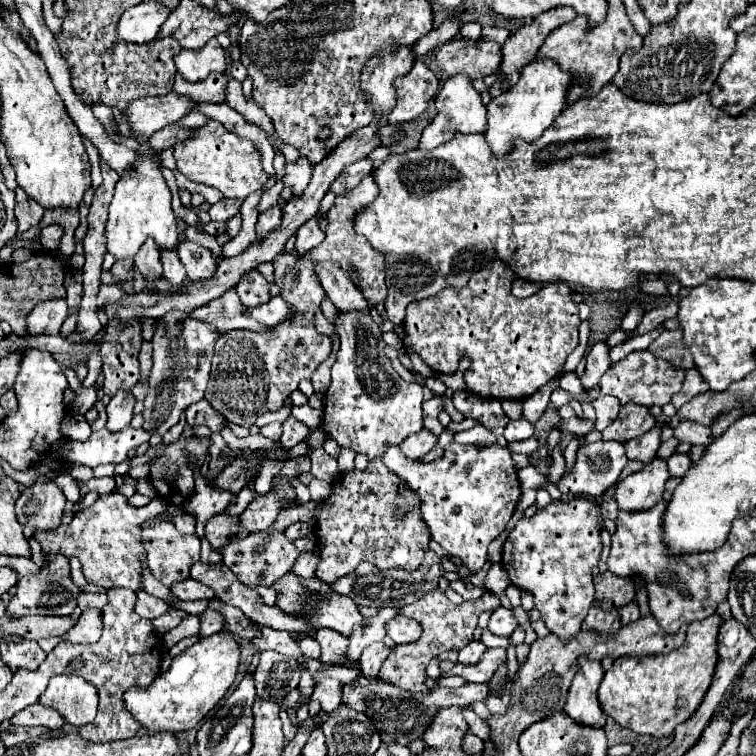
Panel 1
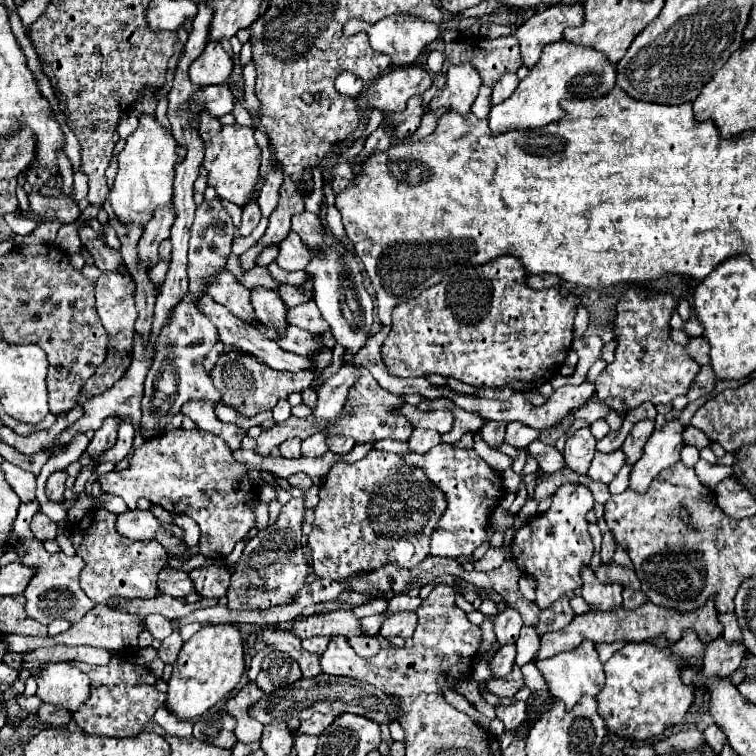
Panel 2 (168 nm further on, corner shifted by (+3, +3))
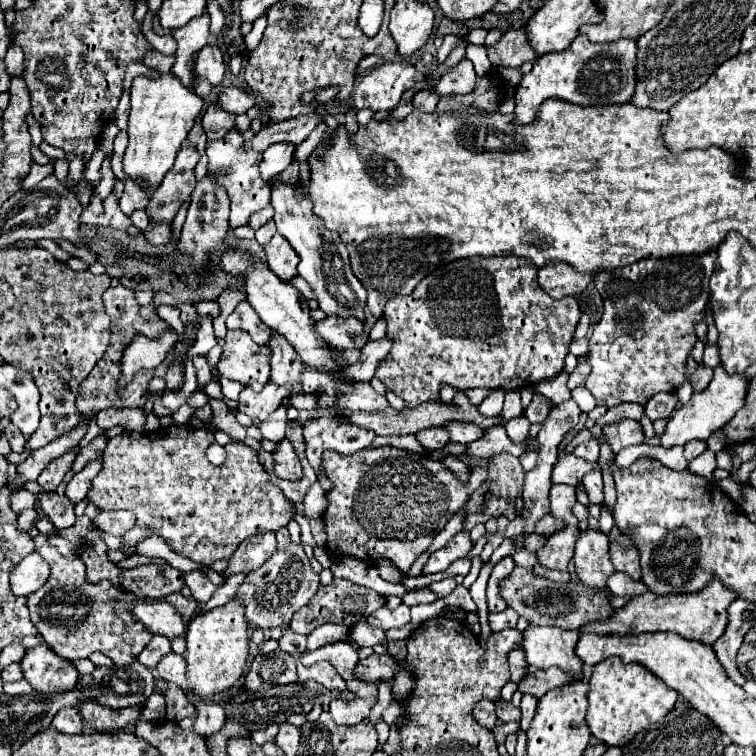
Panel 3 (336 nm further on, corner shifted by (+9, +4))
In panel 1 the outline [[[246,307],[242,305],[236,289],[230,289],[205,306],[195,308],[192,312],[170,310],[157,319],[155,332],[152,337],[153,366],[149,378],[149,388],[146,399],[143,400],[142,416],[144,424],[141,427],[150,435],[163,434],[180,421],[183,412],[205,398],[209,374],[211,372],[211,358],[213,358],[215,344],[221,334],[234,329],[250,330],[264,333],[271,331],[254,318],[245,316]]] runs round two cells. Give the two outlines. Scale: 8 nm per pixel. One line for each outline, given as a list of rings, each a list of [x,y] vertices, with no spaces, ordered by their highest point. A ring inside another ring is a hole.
[[[230,289],[205,306],[195,308],[189,313],[189,316],[216,325],[221,334],[234,329],[250,330],[256,333],[271,331],[270,326],[265,326],[254,318],[246,317],[245,309],[236,289]]]
[[[170,310],[162,315],[157,319],[155,328],[151,339],[153,366],[149,376],[150,386],[141,413],[144,417],[141,428],[150,435],[166,432],[180,421],[187,408],[205,398],[212,367],[211,358],[216,341],[221,337],[221,331],[216,325],[197,320],[190,317],[189,312],[179,310]]]

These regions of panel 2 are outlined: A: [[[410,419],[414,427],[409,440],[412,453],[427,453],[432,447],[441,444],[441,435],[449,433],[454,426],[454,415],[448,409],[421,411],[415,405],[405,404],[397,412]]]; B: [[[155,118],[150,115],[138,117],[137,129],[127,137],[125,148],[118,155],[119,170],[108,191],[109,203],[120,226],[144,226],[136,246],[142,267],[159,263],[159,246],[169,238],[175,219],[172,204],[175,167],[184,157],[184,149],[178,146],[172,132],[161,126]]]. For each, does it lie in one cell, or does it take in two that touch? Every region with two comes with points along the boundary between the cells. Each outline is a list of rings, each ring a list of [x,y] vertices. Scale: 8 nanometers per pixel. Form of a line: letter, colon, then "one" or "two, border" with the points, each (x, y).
A: two, border (414, 428), (429, 428), (437, 430), (441, 434)
B: two, border (171, 204), (160, 206), (143, 225)

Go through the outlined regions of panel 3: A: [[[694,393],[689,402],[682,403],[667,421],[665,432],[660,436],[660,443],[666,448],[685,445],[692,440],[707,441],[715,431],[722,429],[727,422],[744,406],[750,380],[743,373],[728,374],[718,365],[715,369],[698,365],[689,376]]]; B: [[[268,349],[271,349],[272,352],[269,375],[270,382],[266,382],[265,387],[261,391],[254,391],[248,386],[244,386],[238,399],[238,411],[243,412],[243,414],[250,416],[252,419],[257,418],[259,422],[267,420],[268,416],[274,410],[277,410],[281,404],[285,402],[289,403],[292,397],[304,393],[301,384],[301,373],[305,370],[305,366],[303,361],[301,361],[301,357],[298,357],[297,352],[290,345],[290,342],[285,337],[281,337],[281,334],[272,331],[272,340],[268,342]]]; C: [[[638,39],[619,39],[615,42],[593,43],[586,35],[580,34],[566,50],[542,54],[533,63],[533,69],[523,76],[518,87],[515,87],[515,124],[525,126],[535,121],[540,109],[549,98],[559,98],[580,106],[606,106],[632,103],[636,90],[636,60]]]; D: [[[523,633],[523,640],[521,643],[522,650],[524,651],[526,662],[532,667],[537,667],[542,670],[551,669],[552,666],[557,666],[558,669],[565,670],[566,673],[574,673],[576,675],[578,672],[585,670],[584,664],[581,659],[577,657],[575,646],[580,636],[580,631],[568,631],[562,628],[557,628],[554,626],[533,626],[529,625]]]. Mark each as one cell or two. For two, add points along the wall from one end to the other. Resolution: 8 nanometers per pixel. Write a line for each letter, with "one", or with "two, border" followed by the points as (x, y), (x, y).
A: two, border (714, 369), (706, 387), (694, 392)
B: two, border (270, 382), (272, 381), (282, 386), (287, 391), (285, 401)
C: one
D: one

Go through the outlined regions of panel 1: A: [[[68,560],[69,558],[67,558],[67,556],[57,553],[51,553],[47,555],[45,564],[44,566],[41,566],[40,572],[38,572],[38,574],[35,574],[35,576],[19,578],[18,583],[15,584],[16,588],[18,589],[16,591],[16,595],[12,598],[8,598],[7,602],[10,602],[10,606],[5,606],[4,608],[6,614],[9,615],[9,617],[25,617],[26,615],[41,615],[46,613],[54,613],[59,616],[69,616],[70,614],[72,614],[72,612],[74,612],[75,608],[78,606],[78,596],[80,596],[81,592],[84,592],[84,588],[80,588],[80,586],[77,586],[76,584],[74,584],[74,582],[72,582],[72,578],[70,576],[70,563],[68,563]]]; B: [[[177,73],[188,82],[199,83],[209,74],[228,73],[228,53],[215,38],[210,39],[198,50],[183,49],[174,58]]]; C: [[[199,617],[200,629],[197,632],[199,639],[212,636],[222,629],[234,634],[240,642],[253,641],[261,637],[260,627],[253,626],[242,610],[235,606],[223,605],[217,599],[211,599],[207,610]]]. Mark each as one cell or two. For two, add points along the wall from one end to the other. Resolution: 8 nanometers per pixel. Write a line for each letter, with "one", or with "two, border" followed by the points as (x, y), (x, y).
A: one
B: one
C: two, border (208, 608), (218, 611), (223, 616), (225, 628)

